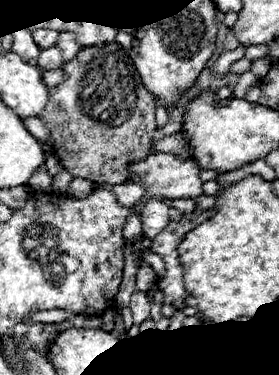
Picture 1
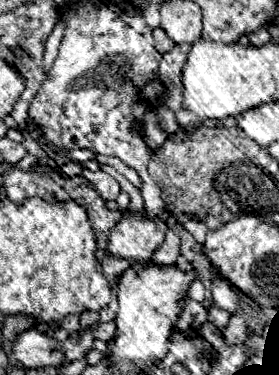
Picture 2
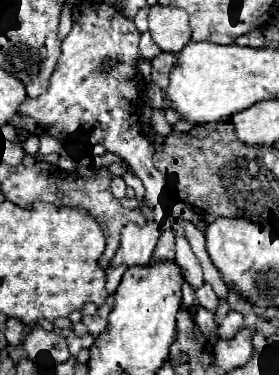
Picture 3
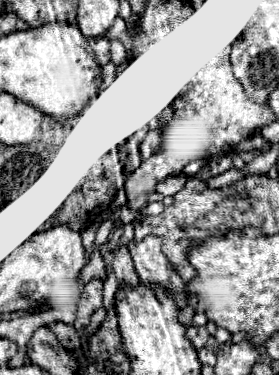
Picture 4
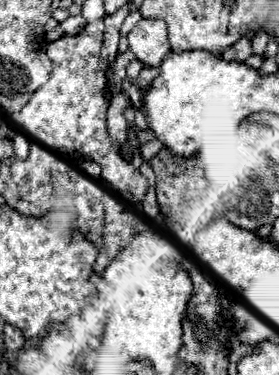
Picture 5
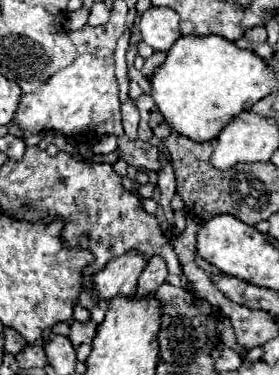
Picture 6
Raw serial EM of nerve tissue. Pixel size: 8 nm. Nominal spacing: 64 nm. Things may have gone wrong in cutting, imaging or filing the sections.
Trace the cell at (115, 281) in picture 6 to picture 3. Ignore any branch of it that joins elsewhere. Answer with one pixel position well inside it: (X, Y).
(137, 246)

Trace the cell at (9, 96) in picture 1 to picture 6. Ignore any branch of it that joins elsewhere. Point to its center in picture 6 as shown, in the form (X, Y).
(252, 137)

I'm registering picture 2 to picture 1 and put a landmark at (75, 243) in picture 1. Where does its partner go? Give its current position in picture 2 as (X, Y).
(98, 110)

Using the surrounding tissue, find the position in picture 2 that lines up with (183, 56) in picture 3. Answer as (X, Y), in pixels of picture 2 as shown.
(193, 50)

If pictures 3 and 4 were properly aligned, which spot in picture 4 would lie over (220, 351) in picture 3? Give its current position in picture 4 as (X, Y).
(73, 363)

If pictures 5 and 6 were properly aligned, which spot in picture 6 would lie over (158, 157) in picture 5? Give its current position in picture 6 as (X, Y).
(174, 136)

